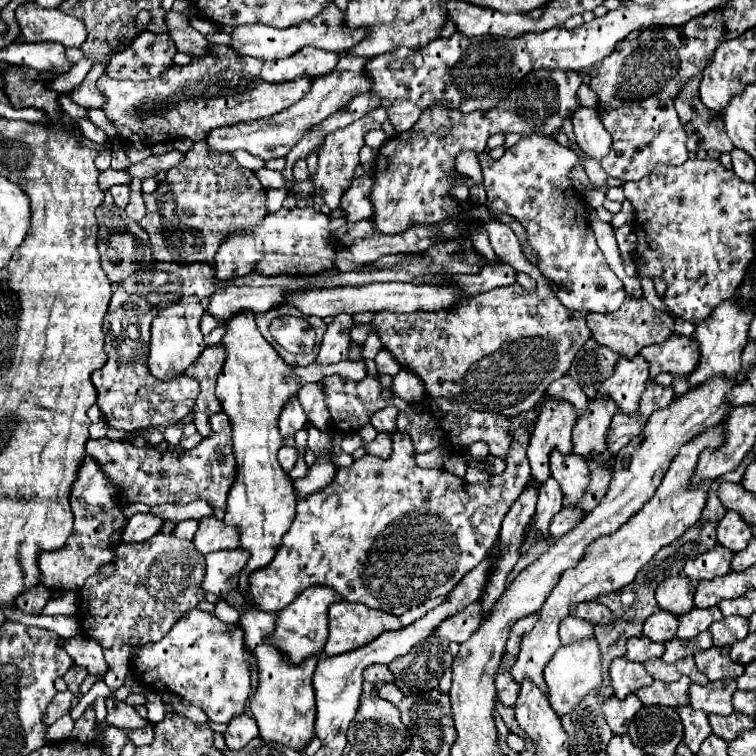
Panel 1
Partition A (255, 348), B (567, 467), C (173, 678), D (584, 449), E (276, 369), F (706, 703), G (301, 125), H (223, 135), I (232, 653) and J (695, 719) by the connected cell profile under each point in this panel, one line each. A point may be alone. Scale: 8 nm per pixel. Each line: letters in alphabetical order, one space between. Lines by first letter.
A E
B
C I
D
F
G H
J

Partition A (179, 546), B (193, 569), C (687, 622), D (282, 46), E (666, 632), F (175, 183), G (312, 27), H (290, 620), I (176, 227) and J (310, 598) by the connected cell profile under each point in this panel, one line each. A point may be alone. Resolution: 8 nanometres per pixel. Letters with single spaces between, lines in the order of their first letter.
A B
C
D G
E
F I
H J

